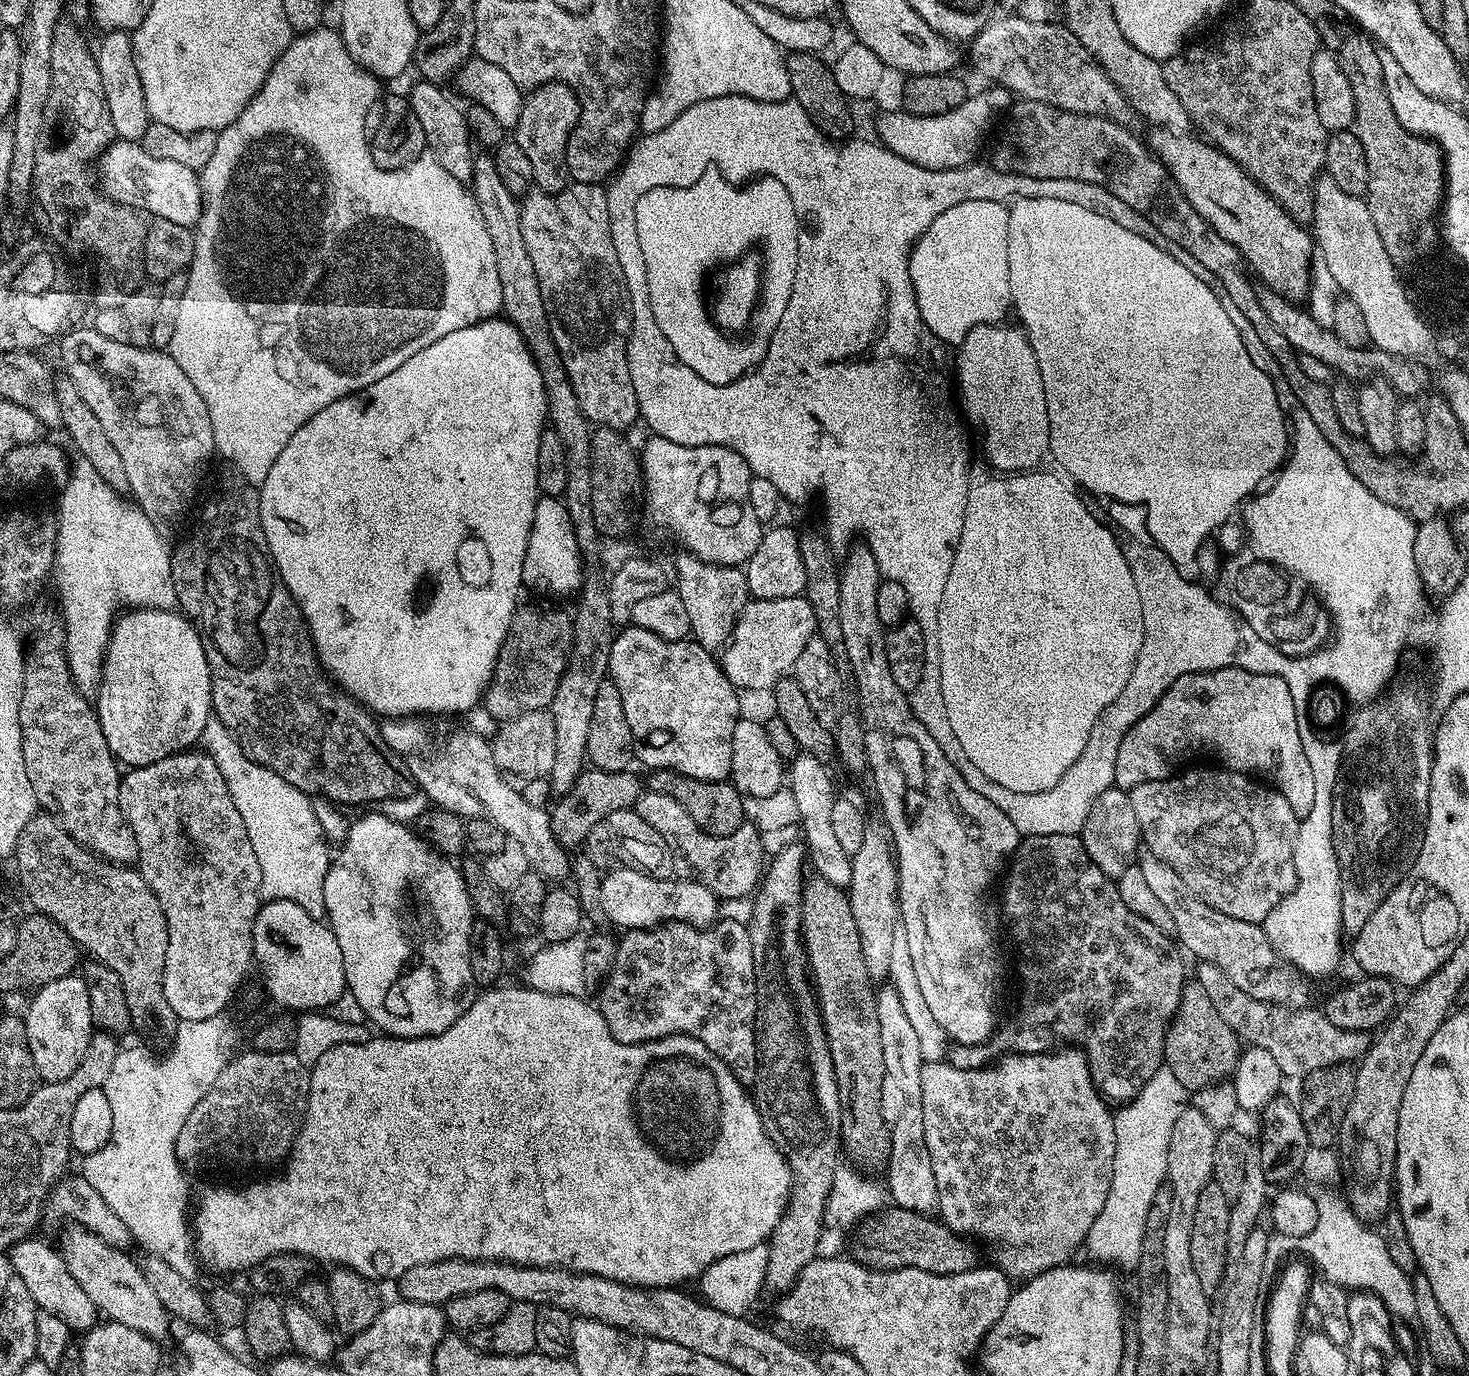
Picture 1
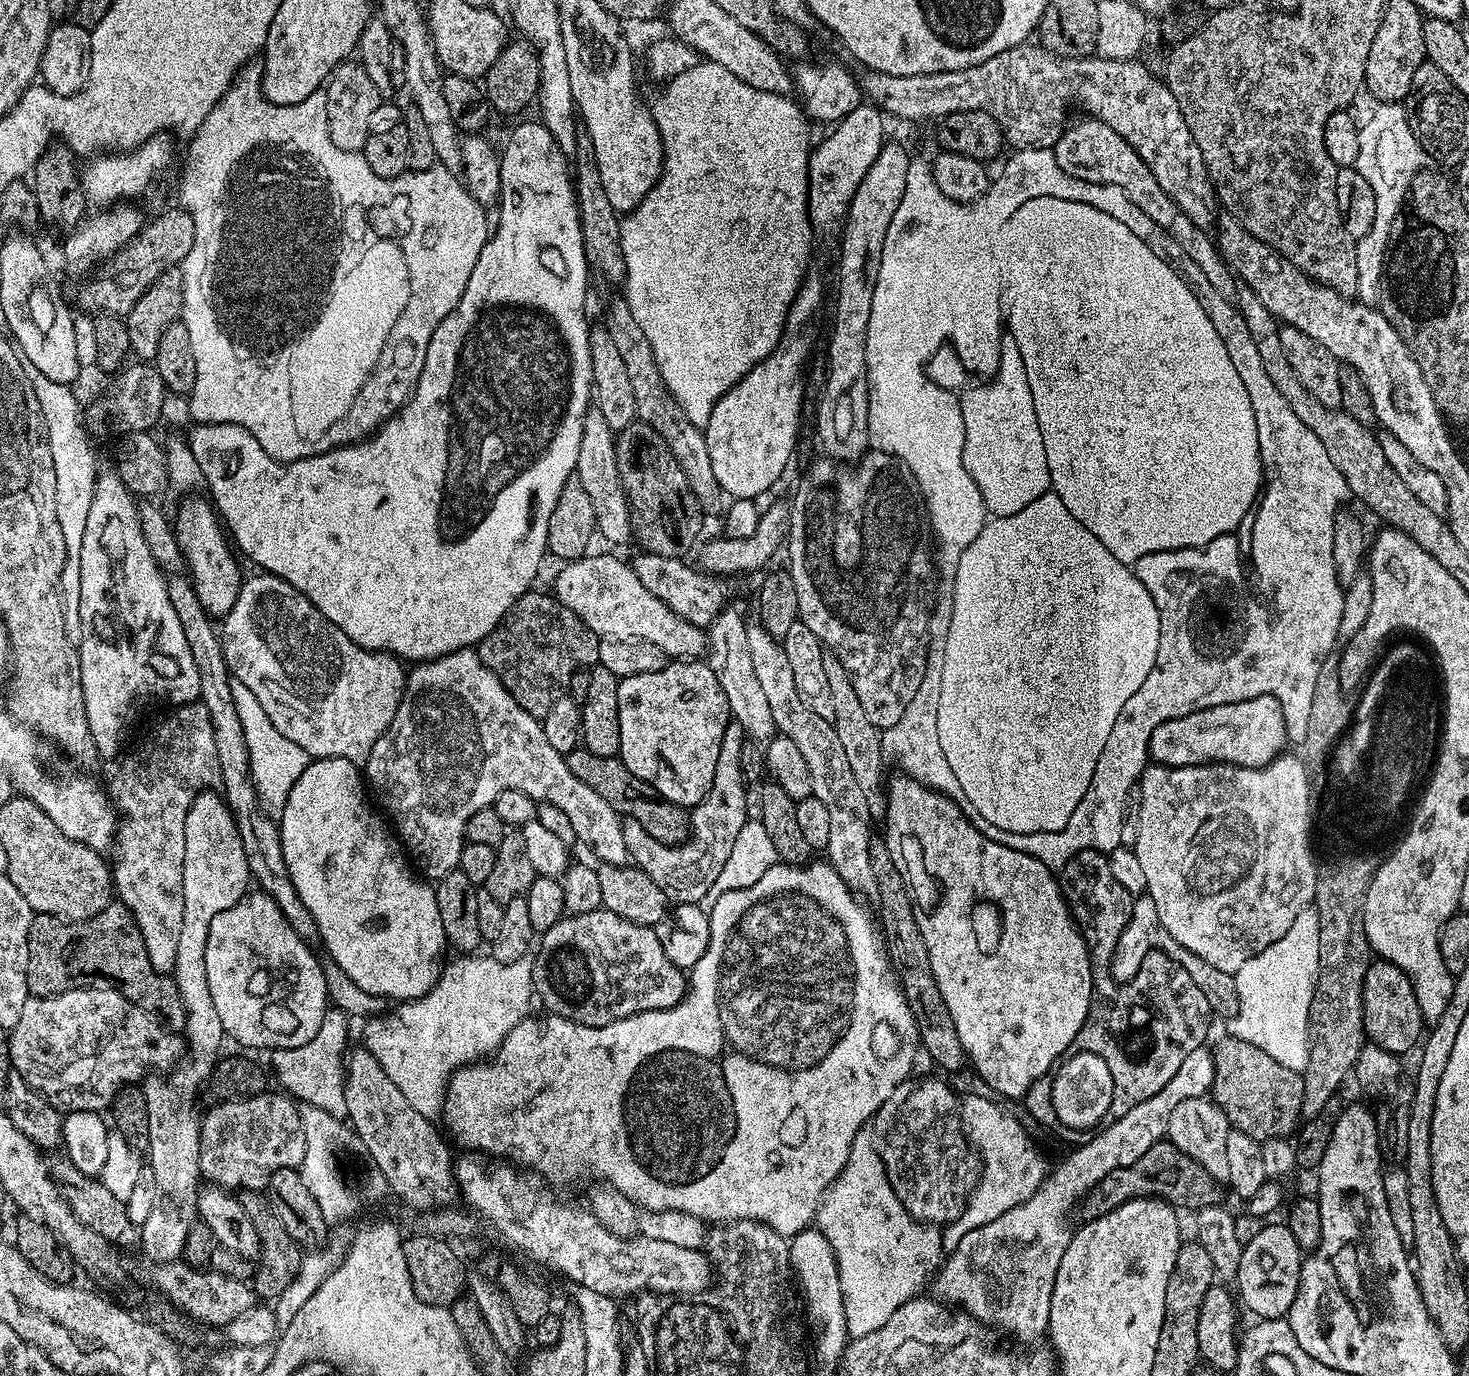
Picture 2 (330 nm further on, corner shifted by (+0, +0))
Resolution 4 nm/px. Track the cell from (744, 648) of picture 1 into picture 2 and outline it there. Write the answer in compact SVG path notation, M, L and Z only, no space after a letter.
M585 554L578 560L563 565L564 568L556 576L556 589L554 595L560 603L565 604L594 634L605 640L645 640L658 646L670 658L700 658L705 655L708 647L708 637L705 629L686 622L666 602L654 598L642 582L638 582L638 574L632 569L631 563L626 559L619 560L616 556L592 556Z

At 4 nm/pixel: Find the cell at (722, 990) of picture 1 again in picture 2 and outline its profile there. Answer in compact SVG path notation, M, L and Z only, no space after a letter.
M604 907L590 914L565 915L564 919L550 926L550 930L543 932L534 952L532 983L539 1003L541 1000L551 1015L595 1028L610 1026L610 1022L618 1022L639 1012L673 1008L684 999L690 987L685 969L674 966L674 962L666 958L666 950L662 950L662 942L658 942L655 927L635 924Z

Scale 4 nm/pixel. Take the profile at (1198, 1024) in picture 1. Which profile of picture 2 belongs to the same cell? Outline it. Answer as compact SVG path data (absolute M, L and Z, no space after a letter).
M1229 1035L1227 1039L1217 1048L1211 1049L1214 1058L1214 1082L1210 1093L1212 1103L1219 1106L1222 1114L1226 1114L1229 1125L1235 1131L1250 1134L1250 1138L1263 1142L1291 1137L1302 1120L1303 1075L1282 1066L1282 1062L1274 1062L1274 1058L1266 1054L1266 1050L1258 1050L1258 1046L1250 1046L1248 1042L1242 1042L1237 1036Z

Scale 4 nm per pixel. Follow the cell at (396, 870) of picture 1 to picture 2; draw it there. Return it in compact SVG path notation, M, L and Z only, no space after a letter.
M313 759L302 770L302 778L294 782L278 818L282 854L298 898L306 902L306 910L317 923L319 941L324 942L329 958L344 971L345 978L368 996L385 996L391 1002L417 1000L428 995L442 971L440 955L446 949L442 914L438 914L435 887L417 875L393 829L386 820L384 825L383 819L366 791L357 761Z

